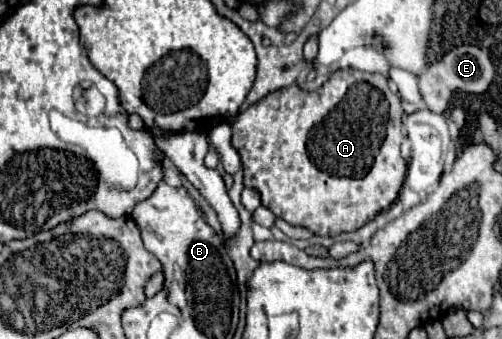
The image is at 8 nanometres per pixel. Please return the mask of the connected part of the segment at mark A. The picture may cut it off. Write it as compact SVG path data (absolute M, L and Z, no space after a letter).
M341 68L331 74L331 78L315 92L305 94L299 90L299 86L289 86L281 88L281 92L273 92L261 100L261 104L253 104L249 110L237 116L233 122L233 146L241 156L243 168L245 168L245 186L247 188L257 188L261 192L261 202L267 206L277 218L283 218L285 222L293 226L305 226L317 236L337 236L341 232L355 232L357 228L365 226L369 220L373 220L381 210L389 208L403 186L405 174L407 174L407 162L401 156L401 144L403 144L403 132L401 132L401 118L403 118L403 108L401 100L389 90L387 78L383 74L369 74L353 68Z

